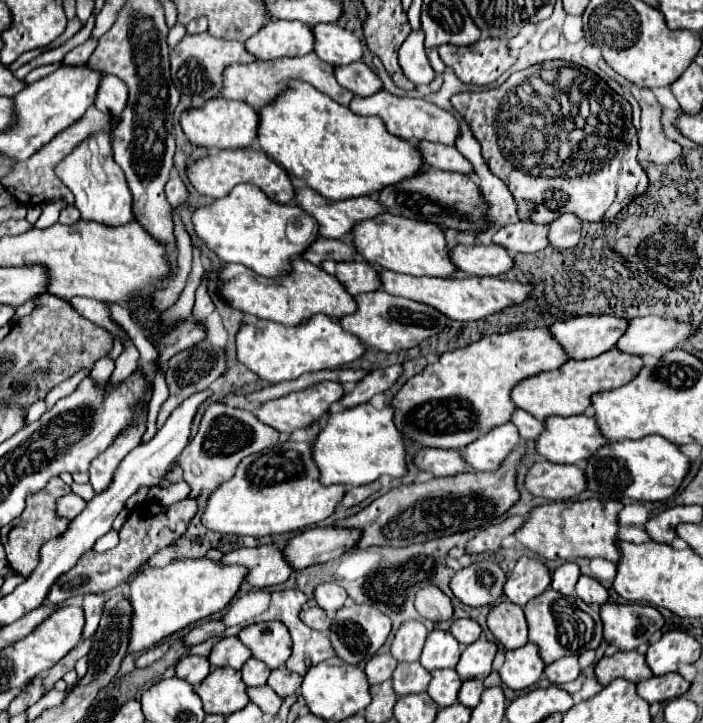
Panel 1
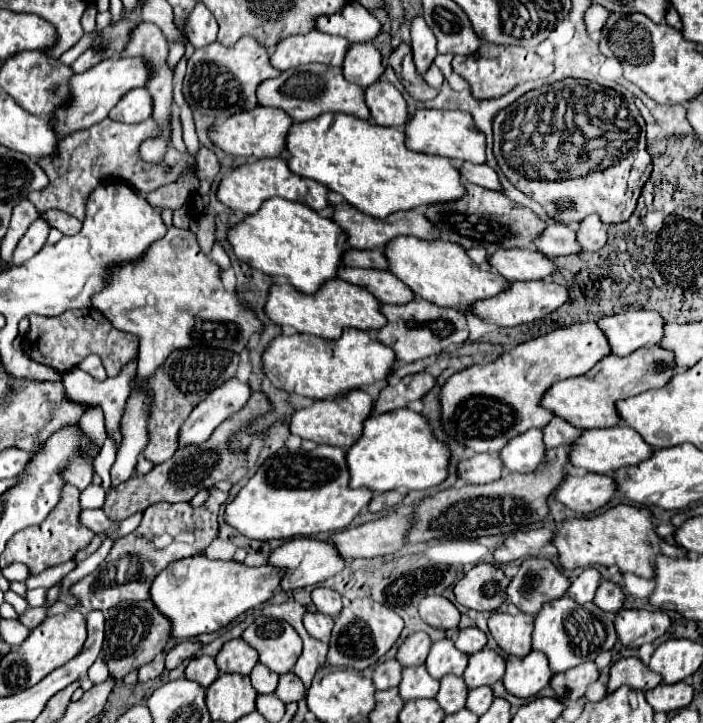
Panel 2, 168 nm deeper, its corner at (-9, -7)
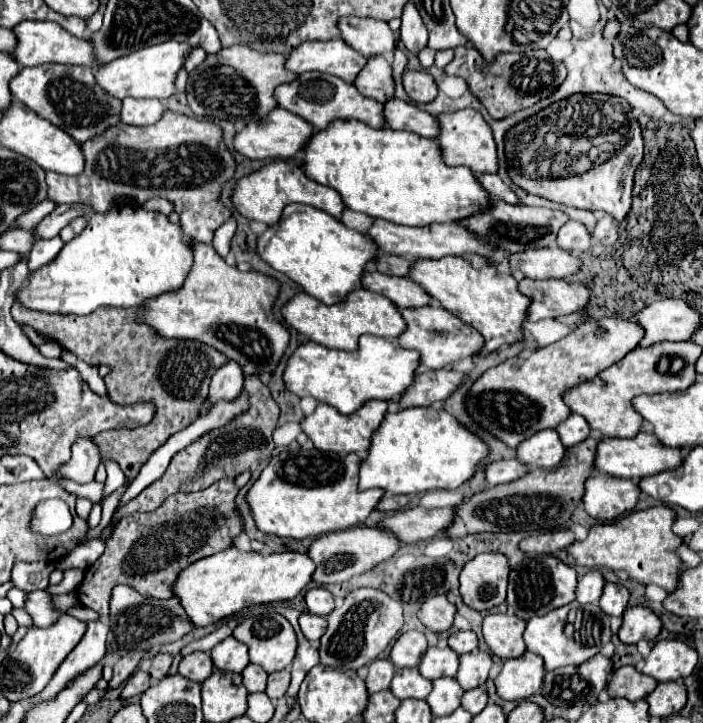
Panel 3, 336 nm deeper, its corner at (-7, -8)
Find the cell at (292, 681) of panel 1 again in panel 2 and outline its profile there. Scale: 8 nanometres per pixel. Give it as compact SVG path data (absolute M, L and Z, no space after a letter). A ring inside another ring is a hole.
M285 673L279 677L279 687L275 689L275 695L283 701L283 703L291 703L291 701L299 701L305 697L305 687L301 685L299 677L295 673Z

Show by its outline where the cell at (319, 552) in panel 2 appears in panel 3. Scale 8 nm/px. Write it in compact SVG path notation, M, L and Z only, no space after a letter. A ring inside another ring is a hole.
M361 526L361 528L349 528L343 532L331 532L331 534L323 534L321 538L317 538L311 548L309 548L309 556L315 562L317 570L313 574L313 580L319 584L329 584L329 582L345 582L353 576L365 574L373 568L377 568L379 564L387 562L389 558L395 556L395 552L403 546L403 542L397 540L395 534L391 534L385 528L369 528L369 526Z

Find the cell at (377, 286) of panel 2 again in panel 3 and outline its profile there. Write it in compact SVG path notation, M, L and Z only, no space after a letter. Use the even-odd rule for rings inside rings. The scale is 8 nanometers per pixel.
M365 272L363 288L391 298L399 308L427 306L433 302L433 298L411 278L387 276L381 272Z

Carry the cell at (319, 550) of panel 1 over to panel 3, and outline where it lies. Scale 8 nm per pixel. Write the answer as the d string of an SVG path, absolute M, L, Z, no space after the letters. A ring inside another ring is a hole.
M413 506L401 510L393 516L387 516L381 526L395 532L397 538L405 544L415 544L421 540L431 540L443 534L455 520L457 508L423 508Z

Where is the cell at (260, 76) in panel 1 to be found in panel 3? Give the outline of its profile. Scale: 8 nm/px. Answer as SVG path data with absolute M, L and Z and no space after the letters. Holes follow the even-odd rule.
M305 72L295 82L279 86L275 90L275 98L277 98L279 106L283 106L285 110L305 118L315 130L327 128L333 120L349 120L349 118L361 120L361 122L369 124L371 128L385 128L383 104L373 100L373 98L359 94L359 90L353 84L347 84L341 78L335 78L331 74Z

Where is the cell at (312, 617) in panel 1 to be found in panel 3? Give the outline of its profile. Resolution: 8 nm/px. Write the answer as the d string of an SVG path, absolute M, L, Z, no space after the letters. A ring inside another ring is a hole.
M303 612L303 614L299 616L299 628L301 628L301 632L305 634L307 640L319 640L319 638L323 636L323 630L327 628L327 622L325 622L325 618L321 618L321 616Z

